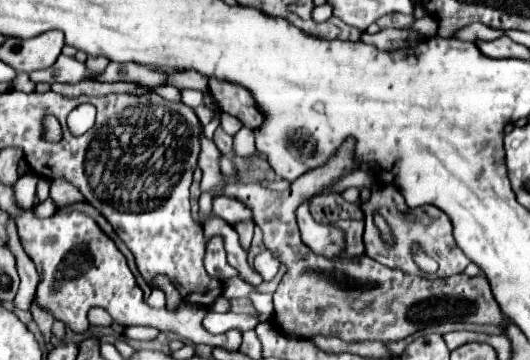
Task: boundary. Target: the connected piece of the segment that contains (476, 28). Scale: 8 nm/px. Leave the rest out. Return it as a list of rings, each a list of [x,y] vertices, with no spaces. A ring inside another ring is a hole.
[[[472,23],[466,29],[460,29],[458,39],[468,39],[468,41],[476,43],[476,41],[492,41],[492,39],[498,39],[502,35],[504,35],[502,29],[492,29],[492,27],[482,25],[482,23]]]

